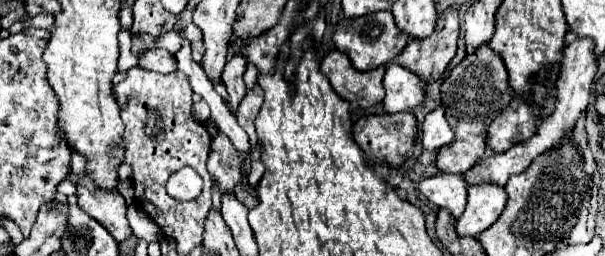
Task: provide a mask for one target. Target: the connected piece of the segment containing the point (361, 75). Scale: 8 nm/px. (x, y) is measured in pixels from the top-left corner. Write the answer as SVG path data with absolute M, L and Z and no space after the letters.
M331 50L321 62L321 72L329 78L333 90L347 102L357 102L361 108L381 102L385 68L387 64L371 72L359 72L353 68L349 56L339 50Z

